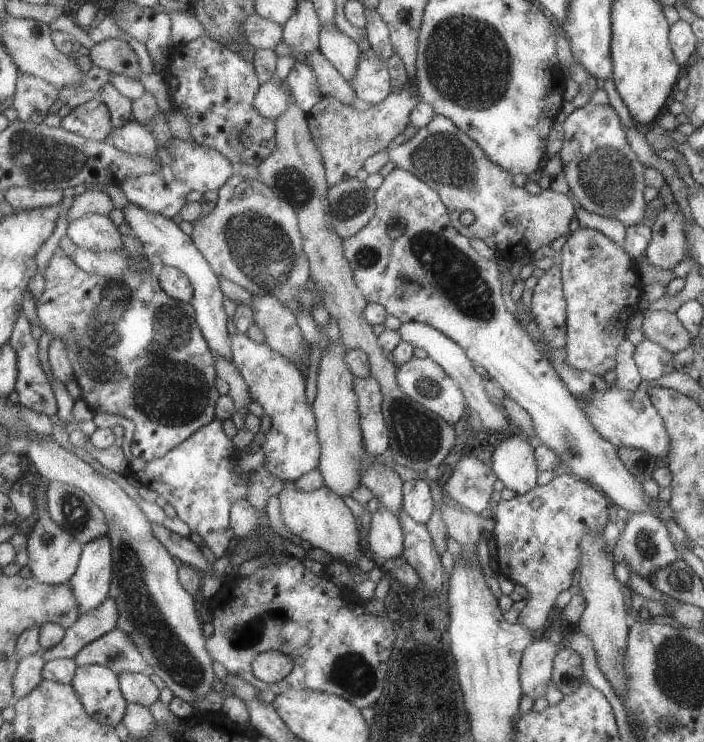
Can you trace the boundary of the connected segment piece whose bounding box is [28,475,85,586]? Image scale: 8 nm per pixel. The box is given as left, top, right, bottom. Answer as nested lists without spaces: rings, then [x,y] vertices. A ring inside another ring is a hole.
[[[41,475],[34,480],[34,496],[38,502],[38,516],[36,517],[36,526],[34,531],[28,536],[29,554],[31,562],[29,567],[35,578],[40,582],[52,585],[70,584],[72,578],[78,573],[83,558],[85,546],[82,545],[68,530],[65,530],[55,519],[49,510],[49,488],[50,481],[44,479]]]

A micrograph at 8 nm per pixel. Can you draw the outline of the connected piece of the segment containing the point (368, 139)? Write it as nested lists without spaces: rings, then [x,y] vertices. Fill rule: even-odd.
[[[411,78],[411,82],[402,91],[394,91],[381,105],[376,105],[365,112],[345,104],[336,96],[324,96],[311,111],[309,124],[314,141],[324,156],[327,178],[331,186],[356,178],[356,174],[364,169],[364,162],[368,158],[372,158],[380,151],[388,151],[394,140],[406,132],[406,128],[411,126],[413,111],[418,109],[418,104],[422,101],[417,89],[417,78]]]

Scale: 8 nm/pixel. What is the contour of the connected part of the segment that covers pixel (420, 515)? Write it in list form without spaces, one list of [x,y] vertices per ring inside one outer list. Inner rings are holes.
[[[425,479],[405,483],[405,510],[418,523],[428,523],[434,513],[435,506],[431,496],[433,485]]]

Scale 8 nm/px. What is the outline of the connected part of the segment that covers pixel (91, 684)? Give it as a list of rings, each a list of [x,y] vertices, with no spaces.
[[[85,665],[77,671],[73,686],[81,695],[86,706],[86,711],[97,719],[98,722],[107,726],[118,726],[123,723],[129,714],[130,702],[126,699],[121,686],[121,676],[112,668],[105,665]]]

